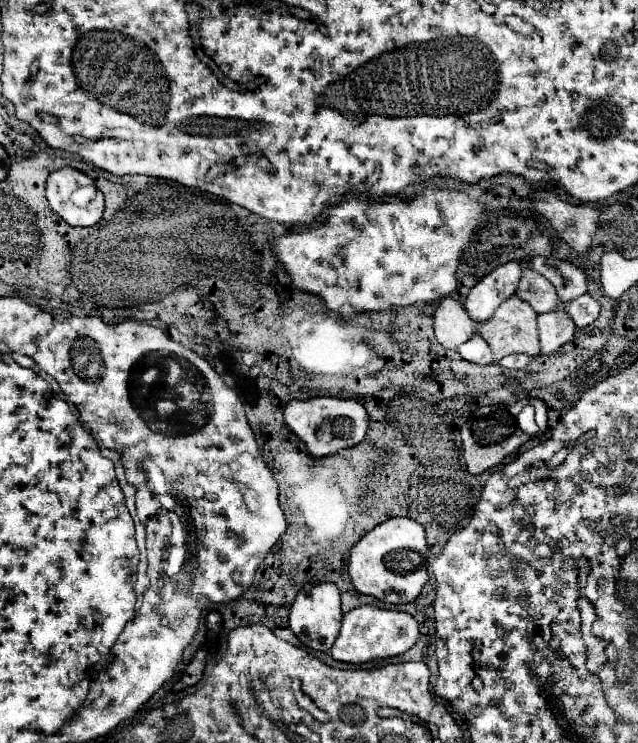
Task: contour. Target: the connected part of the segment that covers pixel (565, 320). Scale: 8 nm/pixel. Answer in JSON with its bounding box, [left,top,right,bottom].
[540,309,574,355]

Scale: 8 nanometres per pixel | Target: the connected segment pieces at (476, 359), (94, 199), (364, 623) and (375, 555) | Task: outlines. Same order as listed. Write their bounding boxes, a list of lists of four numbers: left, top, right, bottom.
[[458,335,488,365],[46,167,104,227],[330,605,418,663],[348,517,428,605]]

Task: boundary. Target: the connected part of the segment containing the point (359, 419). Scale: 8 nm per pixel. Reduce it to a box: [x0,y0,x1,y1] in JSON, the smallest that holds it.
[282,397,368,457]

